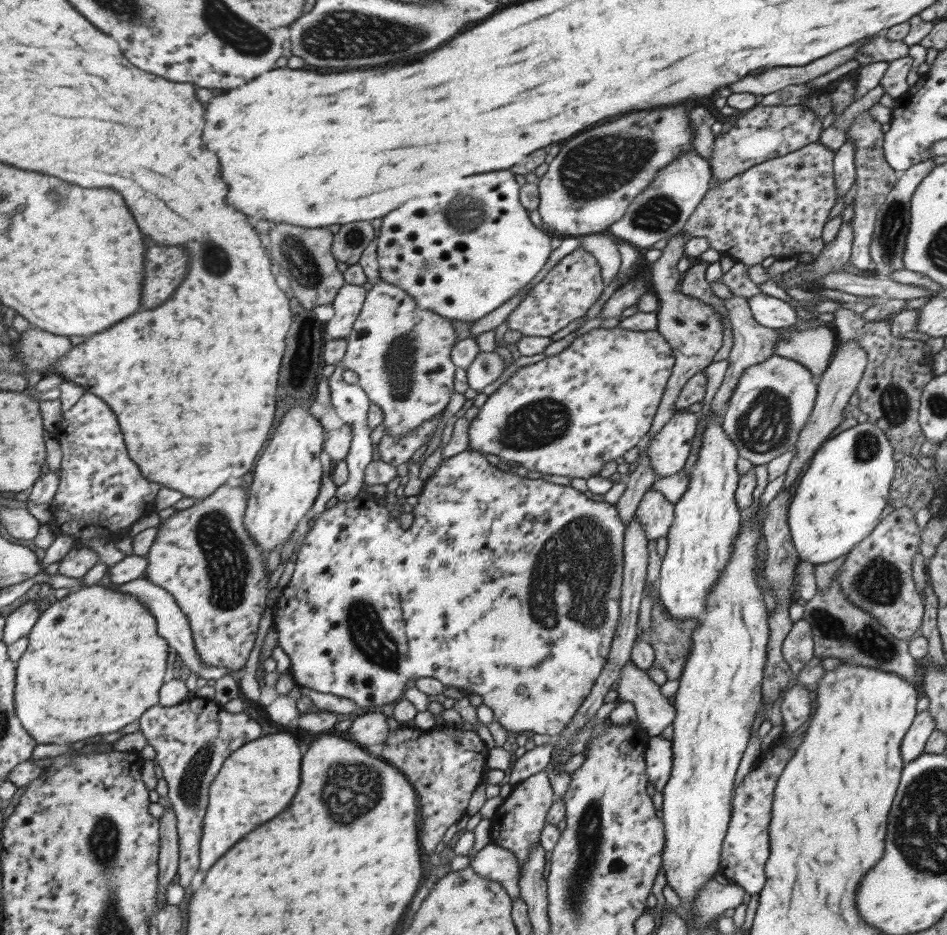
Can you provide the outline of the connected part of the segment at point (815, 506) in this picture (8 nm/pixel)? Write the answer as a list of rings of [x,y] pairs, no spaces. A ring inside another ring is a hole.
[[[869,421],[830,437],[815,452],[798,480],[788,526],[800,560],[814,566],[840,558],[866,538],[886,508],[896,462],[884,432]]]

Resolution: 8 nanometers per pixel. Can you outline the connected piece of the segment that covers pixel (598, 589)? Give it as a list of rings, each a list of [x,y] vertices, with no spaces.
[[[469,448],[460,454],[442,459],[438,469],[423,482],[422,491],[418,496],[418,504],[412,509],[411,521],[408,527],[408,544],[412,544],[412,560],[408,560],[408,564],[400,564],[400,572],[389,573],[394,580],[416,580],[416,584],[412,584],[412,588],[408,588],[408,592],[404,592],[404,620],[408,620],[408,664],[412,664],[412,676],[416,676],[419,679],[426,677],[435,678],[446,687],[453,686],[464,689],[468,693],[476,692],[476,694],[480,694],[483,703],[493,710],[494,720],[500,722],[507,731],[510,730],[516,734],[522,734],[524,731],[530,730],[530,732],[536,734],[548,734],[548,736],[555,738],[565,729],[566,724],[571,721],[571,718],[576,714],[584,699],[590,694],[591,688],[594,686],[600,671],[607,663],[611,642],[614,638],[617,624],[619,623],[625,526],[623,521],[620,520],[617,507],[615,504],[606,503],[606,501],[594,501],[586,497],[583,492],[576,490],[572,485],[560,485],[541,478],[530,479],[529,477],[522,477],[511,471],[502,471],[496,465],[492,465],[482,453],[474,450],[470,451]]]

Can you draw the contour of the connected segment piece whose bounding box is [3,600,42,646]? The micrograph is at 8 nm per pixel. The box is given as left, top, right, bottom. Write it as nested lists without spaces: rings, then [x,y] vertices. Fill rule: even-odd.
[[[42,600],[28,601],[5,618],[3,641],[7,646],[30,634],[41,615],[40,608],[42,608]]]

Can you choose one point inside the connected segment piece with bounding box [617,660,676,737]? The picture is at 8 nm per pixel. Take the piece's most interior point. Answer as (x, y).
(654, 712)

